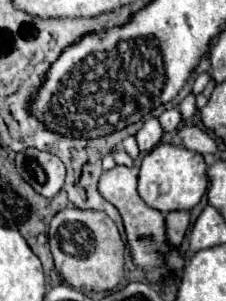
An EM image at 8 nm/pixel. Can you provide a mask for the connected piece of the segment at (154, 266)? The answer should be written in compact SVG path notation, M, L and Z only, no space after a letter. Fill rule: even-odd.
M114 166L112 170L104 172L100 176L98 182L98 190L100 194L118 208L122 220L124 220L124 228L128 234L128 246L132 252L132 260L134 264L150 278L150 280L160 280L164 276L166 270L180 270L184 266L184 260L180 258L178 252L170 252L170 248L166 246L166 238L164 238L164 214L158 210L152 210L150 206L146 206L142 202L142 198L138 196L136 190L138 184L138 172L134 168L126 168L126 166Z

